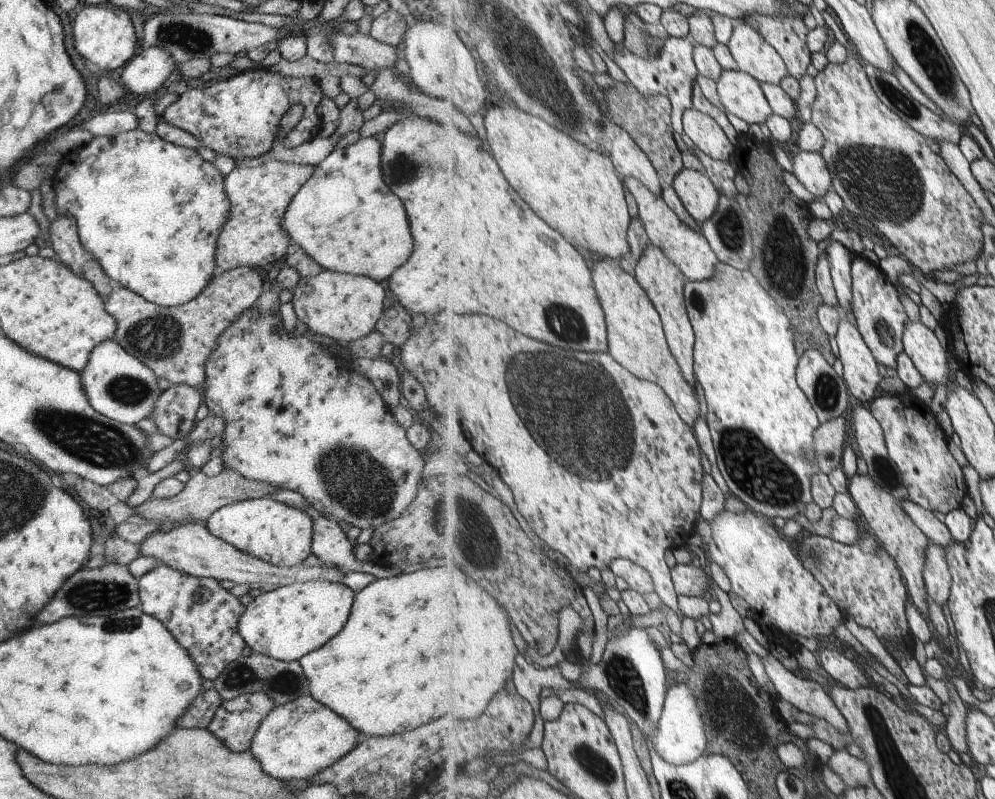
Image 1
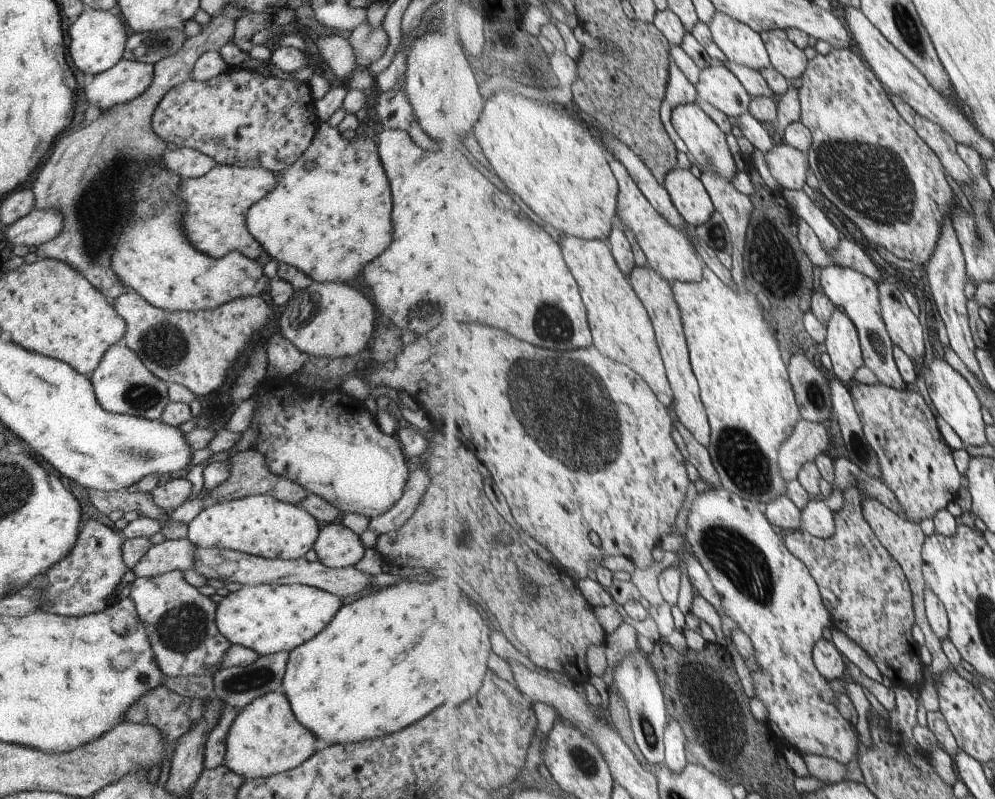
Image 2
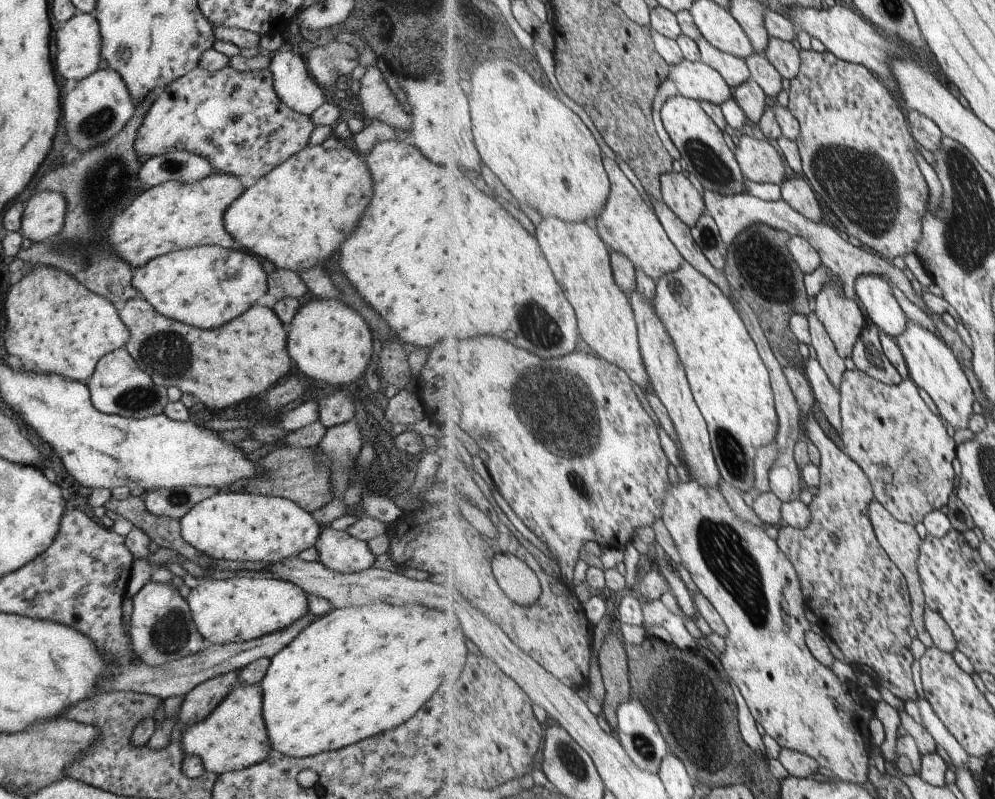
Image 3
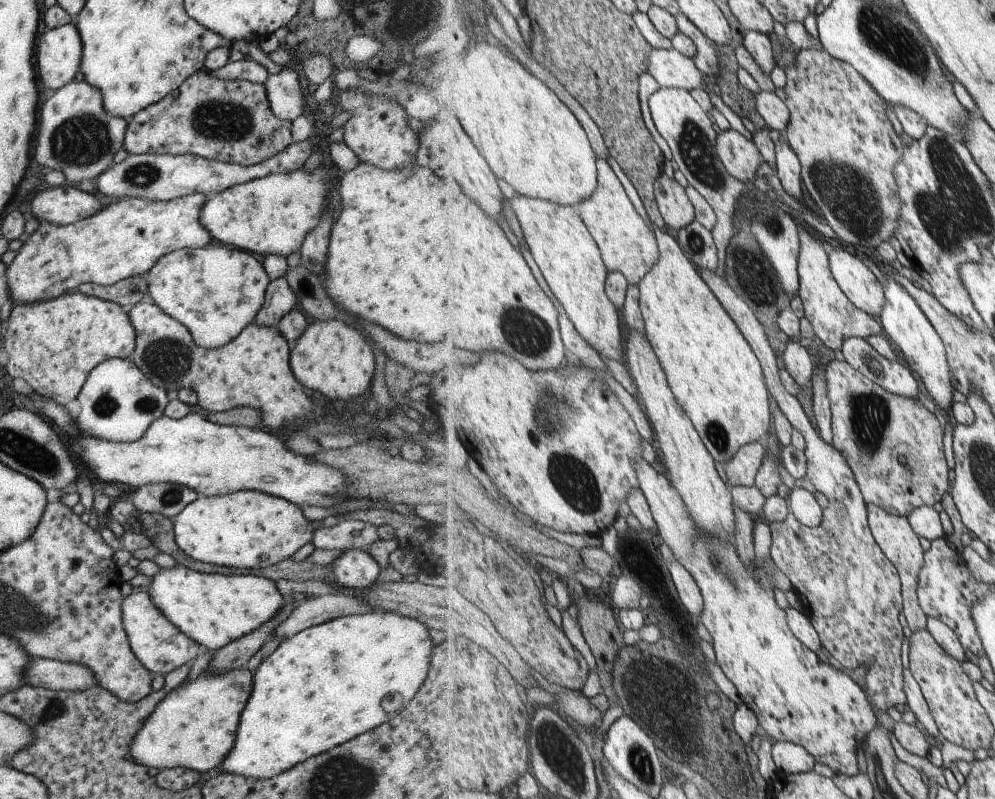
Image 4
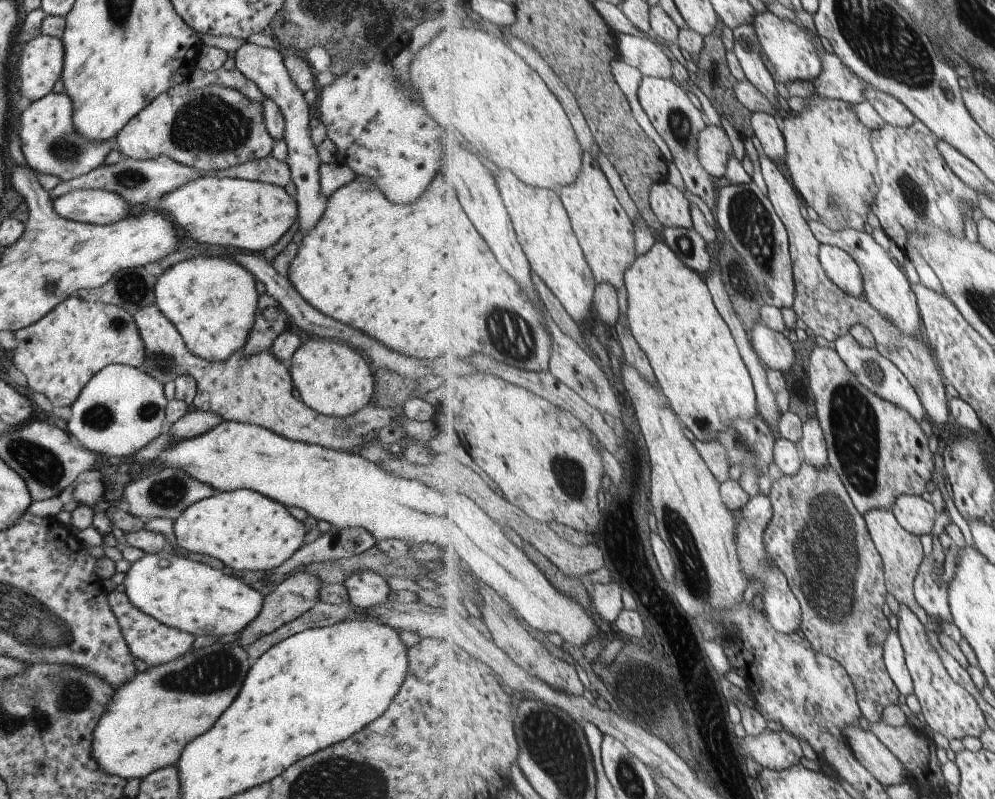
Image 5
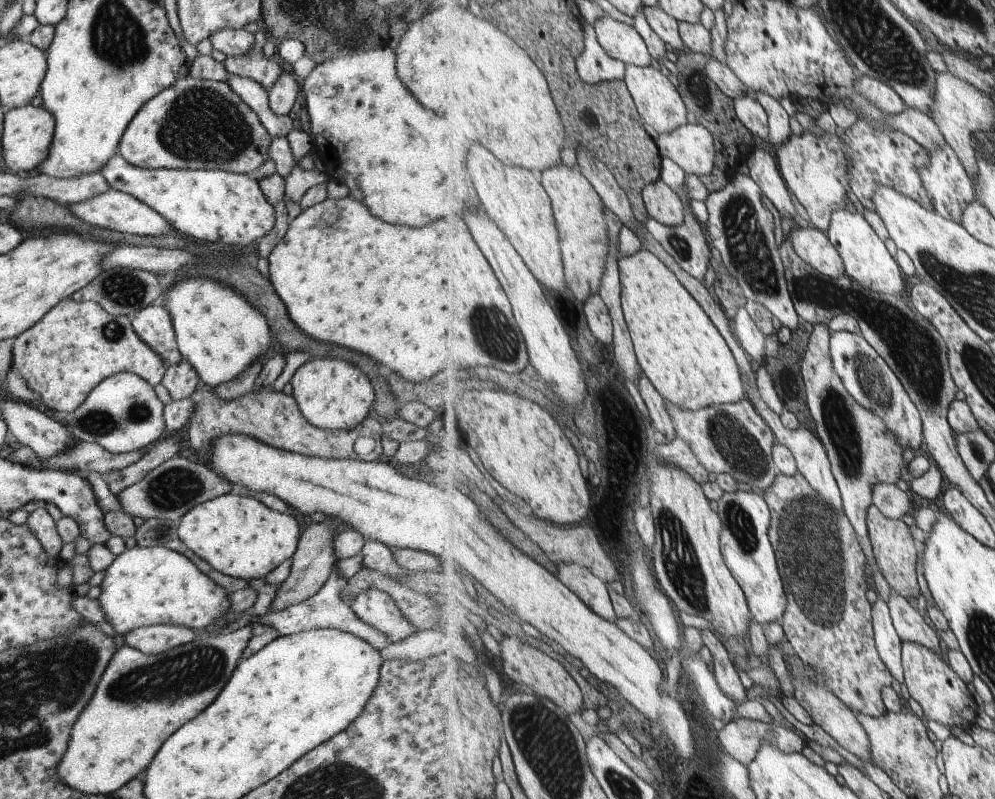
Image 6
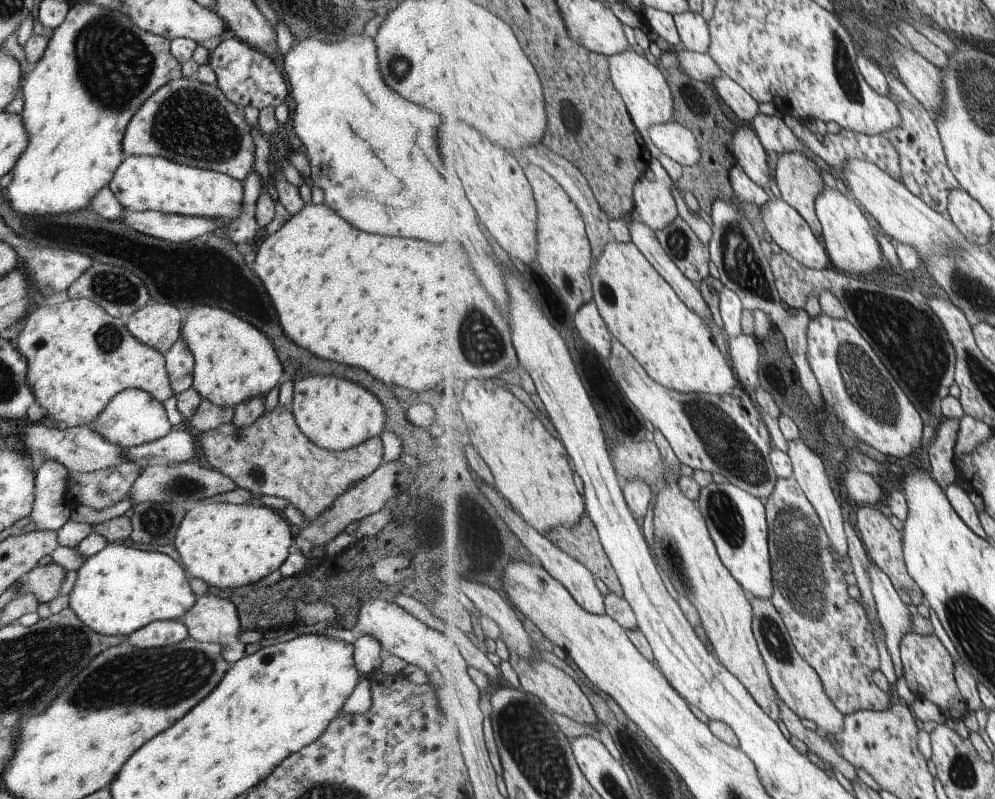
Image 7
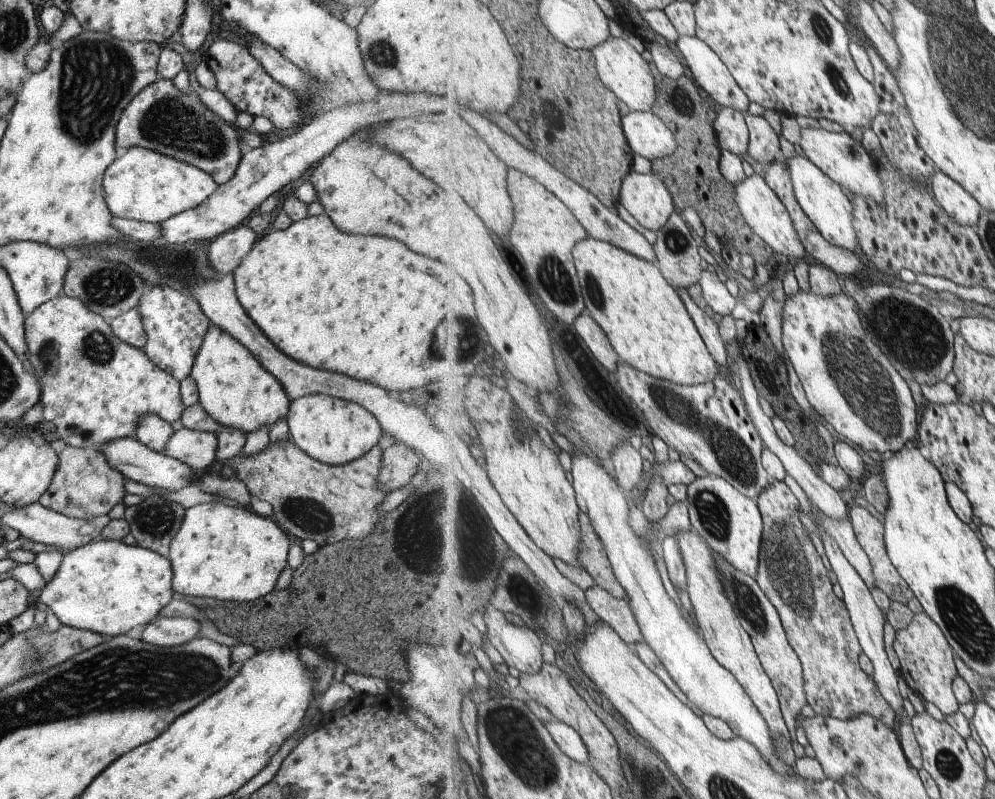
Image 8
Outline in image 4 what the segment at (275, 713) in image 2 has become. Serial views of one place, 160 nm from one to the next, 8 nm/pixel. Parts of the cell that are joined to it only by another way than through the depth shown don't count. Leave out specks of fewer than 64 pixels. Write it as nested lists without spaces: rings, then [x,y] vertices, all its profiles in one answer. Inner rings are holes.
[[[245,667],[230,669],[218,675],[203,670],[191,684],[169,691],[143,721],[130,744],[130,757],[134,763],[145,765],[148,769],[187,767],[198,771],[203,778],[215,772],[215,768],[228,756],[234,745],[239,717],[251,692],[252,675]]]

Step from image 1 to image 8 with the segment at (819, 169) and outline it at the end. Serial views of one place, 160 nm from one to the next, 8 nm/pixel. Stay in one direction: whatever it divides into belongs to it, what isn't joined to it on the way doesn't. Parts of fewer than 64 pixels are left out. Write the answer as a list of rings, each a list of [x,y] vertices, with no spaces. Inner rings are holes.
[[[624,110],[624,131],[635,153],[653,164],[665,156],[674,155],[680,148],[678,138],[665,121],[649,111]]]

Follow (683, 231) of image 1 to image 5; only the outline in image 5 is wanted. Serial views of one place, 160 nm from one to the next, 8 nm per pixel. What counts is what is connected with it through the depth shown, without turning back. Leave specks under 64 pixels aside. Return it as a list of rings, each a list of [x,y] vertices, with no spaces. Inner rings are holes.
[[[591,153],[584,154],[584,170],[580,177],[572,185],[559,190],[559,193],[598,284],[611,283],[616,289],[625,287],[625,275],[638,257],[635,252],[636,224],[621,204],[620,198],[617,198],[605,171]]]

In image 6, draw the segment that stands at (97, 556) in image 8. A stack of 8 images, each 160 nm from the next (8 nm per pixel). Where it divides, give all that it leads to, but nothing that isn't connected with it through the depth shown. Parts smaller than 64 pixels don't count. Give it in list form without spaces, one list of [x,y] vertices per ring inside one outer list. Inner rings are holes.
[[[132,547],[115,556],[113,562],[103,570],[103,578],[99,584],[100,593],[95,600],[103,612],[103,620],[113,626],[115,649],[124,646],[123,636],[134,628],[157,624],[179,625],[195,632],[211,626],[219,618],[223,618],[229,610],[229,598],[225,589],[209,580],[187,557],[165,547]]]

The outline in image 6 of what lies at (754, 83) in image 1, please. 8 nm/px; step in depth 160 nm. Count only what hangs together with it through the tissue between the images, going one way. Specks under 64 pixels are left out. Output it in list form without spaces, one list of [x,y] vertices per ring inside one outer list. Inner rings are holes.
[[[610,16],[593,24],[599,44],[612,58],[636,66],[656,65],[645,40],[634,26],[614,20]]]

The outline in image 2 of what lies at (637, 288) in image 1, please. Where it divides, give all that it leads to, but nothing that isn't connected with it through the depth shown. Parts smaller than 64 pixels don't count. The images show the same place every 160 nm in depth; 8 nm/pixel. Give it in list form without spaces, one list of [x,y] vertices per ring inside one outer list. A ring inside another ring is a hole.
[[[562,236],[564,257],[580,284],[582,298],[588,308],[593,342],[604,355],[630,366],[652,386],[656,395],[673,410],[676,394],[667,378],[656,328],[641,297],[633,288],[631,278],[624,273],[605,241],[588,241],[579,237]]]

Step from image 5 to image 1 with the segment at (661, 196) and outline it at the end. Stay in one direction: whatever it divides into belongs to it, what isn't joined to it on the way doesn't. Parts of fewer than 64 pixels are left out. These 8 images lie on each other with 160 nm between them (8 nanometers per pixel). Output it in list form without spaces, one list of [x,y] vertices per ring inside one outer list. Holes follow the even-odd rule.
[[[683,169],[673,186],[699,224],[708,221],[716,213],[721,192],[706,174]]]

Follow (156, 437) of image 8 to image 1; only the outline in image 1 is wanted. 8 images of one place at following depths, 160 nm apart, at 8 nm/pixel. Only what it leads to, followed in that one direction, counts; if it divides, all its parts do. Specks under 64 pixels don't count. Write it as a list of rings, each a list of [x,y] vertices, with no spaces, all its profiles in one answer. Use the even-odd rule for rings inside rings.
[[[112,338],[98,342],[89,351],[85,366],[78,372],[81,390],[87,397],[87,402],[96,413],[102,414],[107,418],[120,423],[133,425],[142,418],[147,418],[152,411],[152,406],[161,392],[156,384],[156,376],[145,366],[141,364],[133,355],[127,354]]]

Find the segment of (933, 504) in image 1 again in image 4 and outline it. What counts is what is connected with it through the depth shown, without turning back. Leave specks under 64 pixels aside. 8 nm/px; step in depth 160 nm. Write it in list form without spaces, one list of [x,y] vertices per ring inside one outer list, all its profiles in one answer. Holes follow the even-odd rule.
[[[831,361],[826,370],[828,395],[831,399],[832,406],[832,429],[834,432],[835,445],[844,455],[848,458],[849,464],[852,466],[854,473],[856,474],[857,482],[860,484],[861,490],[864,492],[864,497],[867,504],[877,503],[877,506],[889,511],[892,515],[898,517],[907,517],[917,509],[920,509],[923,505],[933,506],[937,502],[943,500],[945,494],[950,494],[951,484],[951,470],[949,470],[949,464],[947,464],[947,458],[945,458],[945,446],[943,446],[943,424],[939,422],[939,418],[935,416],[921,400],[915,398],[907,398],[894,392],[888,391],[885,387],[882,387],[874,380],[867,378],[861,371],[855,370],[849,362],[844,361]]]

